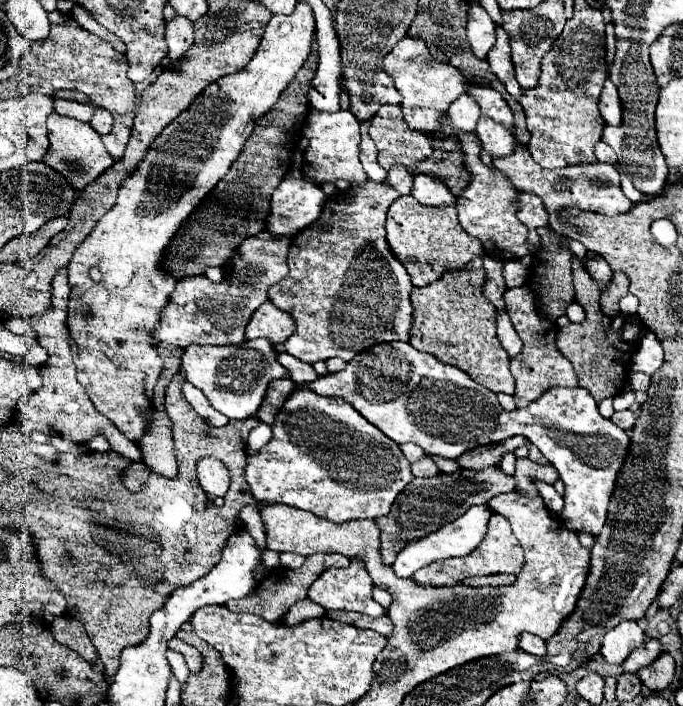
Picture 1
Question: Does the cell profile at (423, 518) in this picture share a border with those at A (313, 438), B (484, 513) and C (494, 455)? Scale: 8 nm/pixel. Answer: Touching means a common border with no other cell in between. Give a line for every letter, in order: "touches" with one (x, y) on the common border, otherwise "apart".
A: touches (394, 499)
B: touches (437, 529)
C: touches (480, 469)

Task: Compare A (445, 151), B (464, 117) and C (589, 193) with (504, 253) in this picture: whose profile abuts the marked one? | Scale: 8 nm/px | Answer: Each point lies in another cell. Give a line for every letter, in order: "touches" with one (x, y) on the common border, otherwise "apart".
A: touches (463, 164)
B: touches (462, 132)
C: touches (507, 178)

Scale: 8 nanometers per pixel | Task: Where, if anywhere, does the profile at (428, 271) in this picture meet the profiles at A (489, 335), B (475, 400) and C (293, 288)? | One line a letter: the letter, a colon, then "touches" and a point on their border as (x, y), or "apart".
A: touches (449, 269)
B: apart
C: touches (390, 248)

